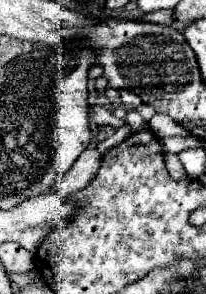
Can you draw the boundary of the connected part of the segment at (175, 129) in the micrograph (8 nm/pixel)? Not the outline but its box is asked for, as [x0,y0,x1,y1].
[149,114,189,138]

